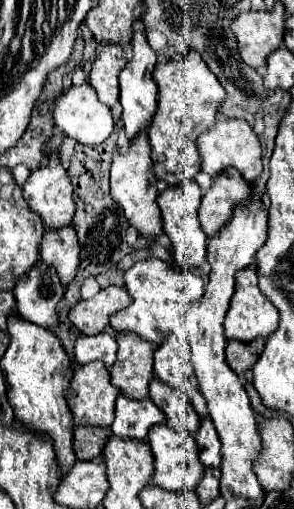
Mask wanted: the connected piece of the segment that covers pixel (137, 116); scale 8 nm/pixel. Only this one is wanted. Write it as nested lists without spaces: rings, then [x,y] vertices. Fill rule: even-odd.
[[[144,31],[134,33],[134,37],[130,41],[130,49],[132,49],[132,57],[128,59],[128,63],[120,71],[120,103],[124,107],[122,121],[124,121],[124,127],[126,127],[128,139],[132,139],[140,129],[146,129],[150,125],[152,115],[154,115],[156,105],[158,105],[158,87],[152,81],[152,71],[154,71],[154,65],[156,65],[156,53],[148,45],[148,39],[146,39]]]

